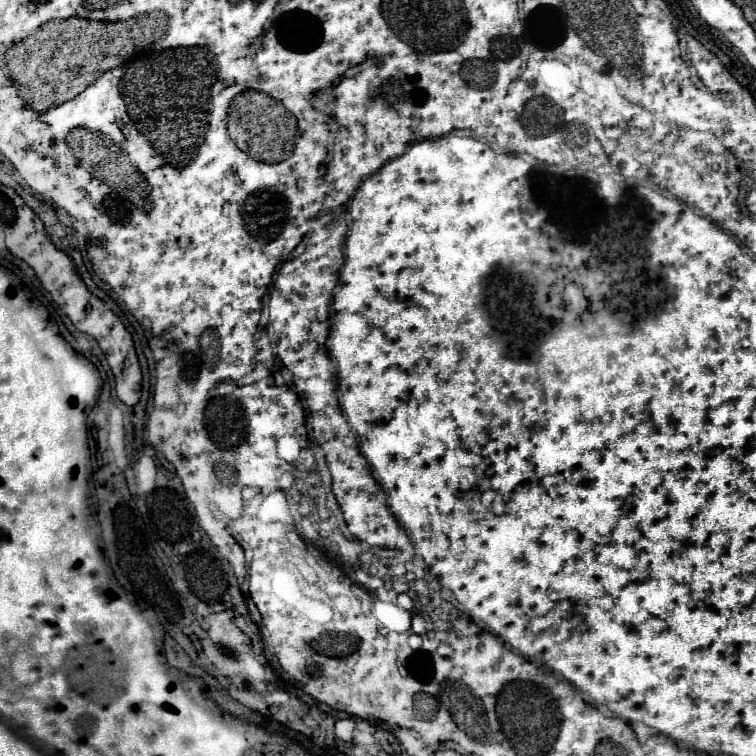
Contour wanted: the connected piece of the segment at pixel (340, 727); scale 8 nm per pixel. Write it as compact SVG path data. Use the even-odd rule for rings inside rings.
M341 719L335 723L335 733L337 733L337 739L351 745L353 741L353 731L355 731L355 723L353 719Z

